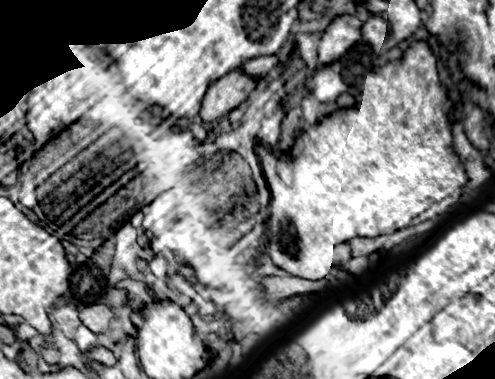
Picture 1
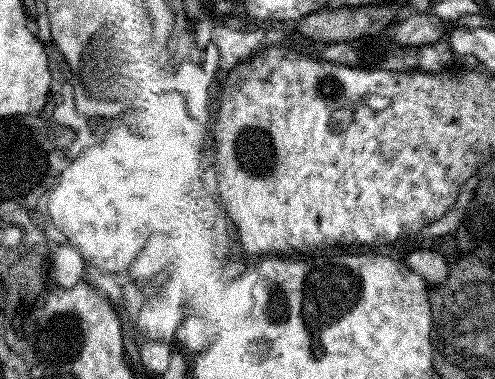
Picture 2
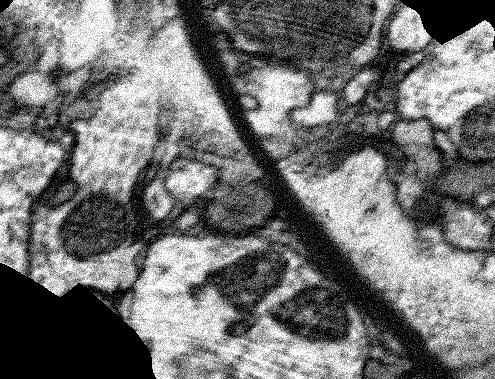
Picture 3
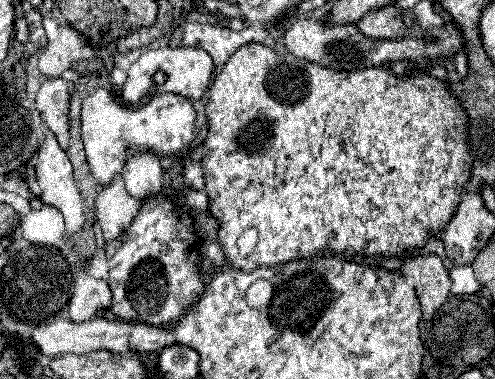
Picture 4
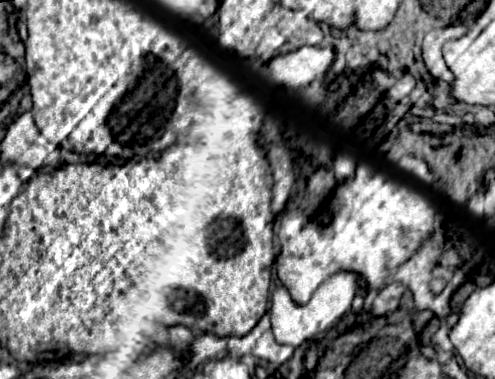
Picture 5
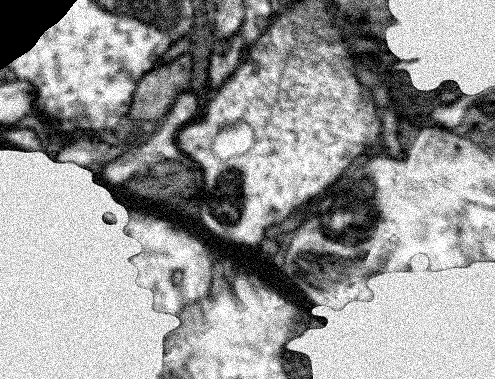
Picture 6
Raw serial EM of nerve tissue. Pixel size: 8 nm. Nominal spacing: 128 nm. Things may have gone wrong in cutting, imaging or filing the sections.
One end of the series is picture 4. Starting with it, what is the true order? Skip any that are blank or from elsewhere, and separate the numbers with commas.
4, 5, 2, 3, 6, 1

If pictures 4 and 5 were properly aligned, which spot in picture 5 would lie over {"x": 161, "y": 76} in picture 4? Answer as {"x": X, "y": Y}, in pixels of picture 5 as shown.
{"x": 312, "y": 308}

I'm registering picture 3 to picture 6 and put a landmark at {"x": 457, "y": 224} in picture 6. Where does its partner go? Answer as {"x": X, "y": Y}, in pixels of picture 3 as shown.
{"x": 215, "y": 344}

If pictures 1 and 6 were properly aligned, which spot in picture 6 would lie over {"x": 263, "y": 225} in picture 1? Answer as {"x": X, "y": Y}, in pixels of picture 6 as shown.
{"x": 208, "y": 196}

